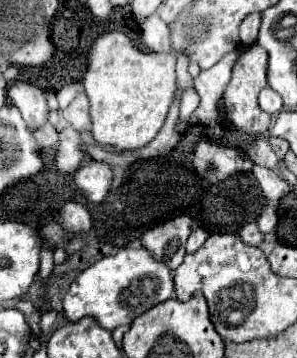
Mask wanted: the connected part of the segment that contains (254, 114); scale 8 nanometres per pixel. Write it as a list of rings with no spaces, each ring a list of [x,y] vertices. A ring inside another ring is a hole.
[[[253,44],[241,58],[237,58],[237,62],[233,66],[231,80],[223,94],[223,102],[225,102],[225,114],[227,114],[231,128],[235,128],[239,132],[249,132],[249,134],[265,132],[271,124],[271,116],[265,114],[257,104],[259,92],[267,86],[267,62],[269,62],[269,54],[261,46]]]

